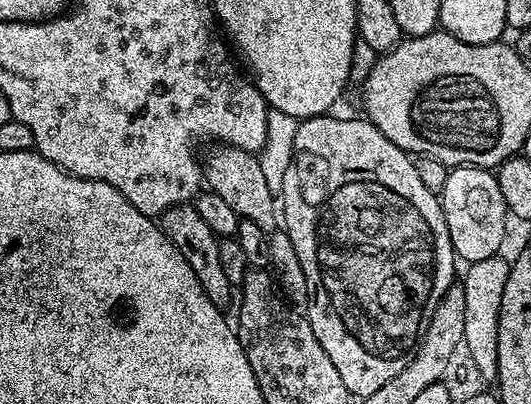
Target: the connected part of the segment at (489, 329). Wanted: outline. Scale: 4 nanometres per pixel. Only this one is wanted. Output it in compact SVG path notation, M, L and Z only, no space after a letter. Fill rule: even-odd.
M496 255L469 263L464 278L462 274L466 298L464 341L470 348L469 358L474 362L474 368L478 368L488 384L496 382L498 372L498 316L502 308L502 292L506 292L506 280L510 276L510 266L508 260Z

